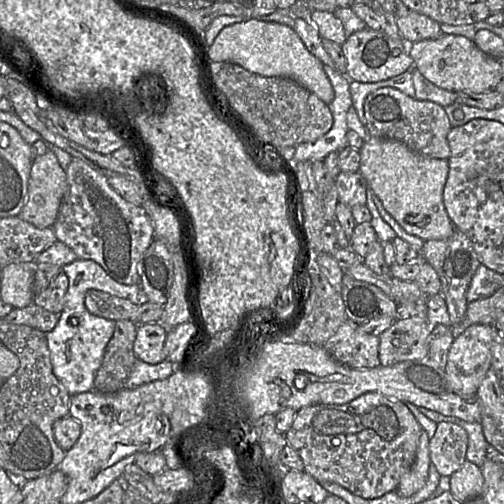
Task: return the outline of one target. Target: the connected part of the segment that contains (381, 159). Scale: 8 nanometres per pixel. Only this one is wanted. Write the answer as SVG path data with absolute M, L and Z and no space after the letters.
M371 136L360 153L359 171L386 211L409 234L426 240L450 238L456 228L443 203L443 189L448 177L448 160L425 156L398 140Z

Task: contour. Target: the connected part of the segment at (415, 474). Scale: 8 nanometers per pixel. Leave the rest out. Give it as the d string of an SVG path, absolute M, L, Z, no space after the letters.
M422 430L415 461L400 479L395 492L401 497L410 497L419 491L427 482L430 464L429 437Z

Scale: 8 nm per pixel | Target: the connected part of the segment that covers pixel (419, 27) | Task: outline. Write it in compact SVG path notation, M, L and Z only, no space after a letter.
M413 11L406 16L396 17L396 24L406 43L437 39L442 35L440 23Z

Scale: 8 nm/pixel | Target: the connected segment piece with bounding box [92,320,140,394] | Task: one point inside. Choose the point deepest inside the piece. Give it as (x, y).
(119, 358)

